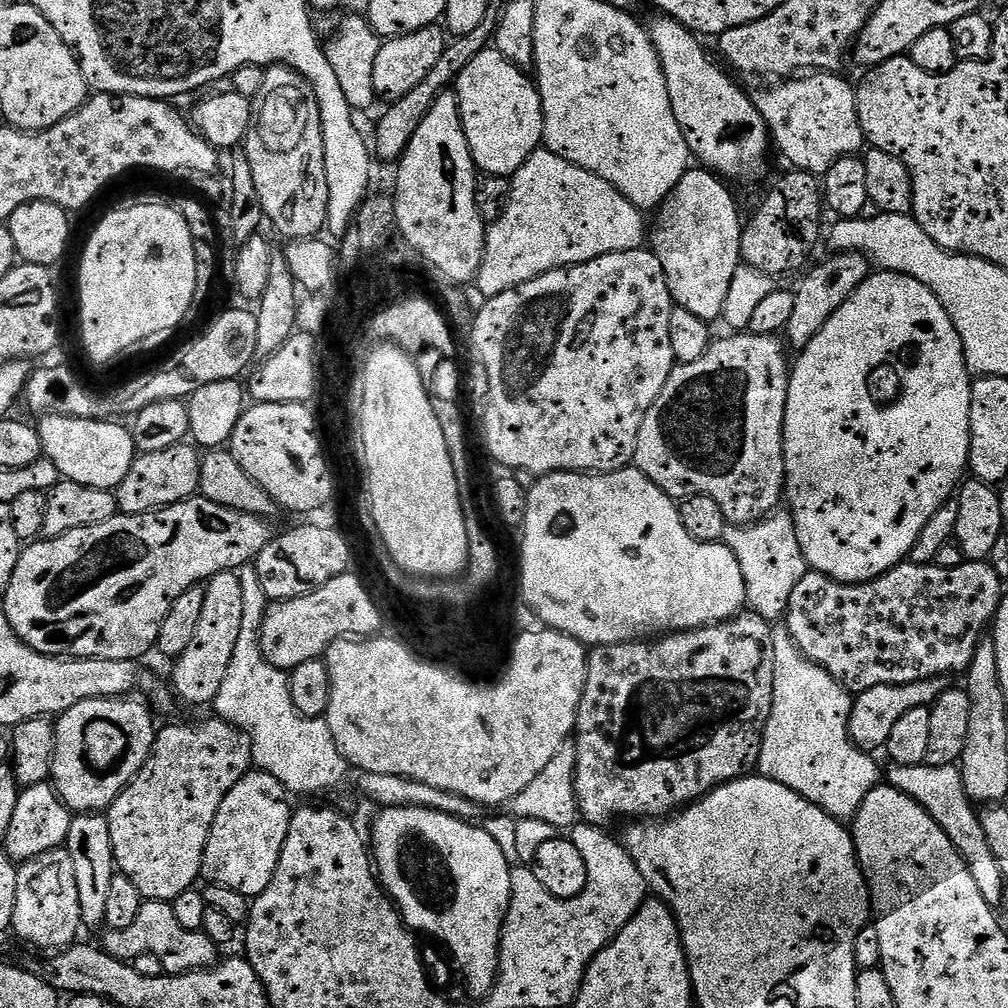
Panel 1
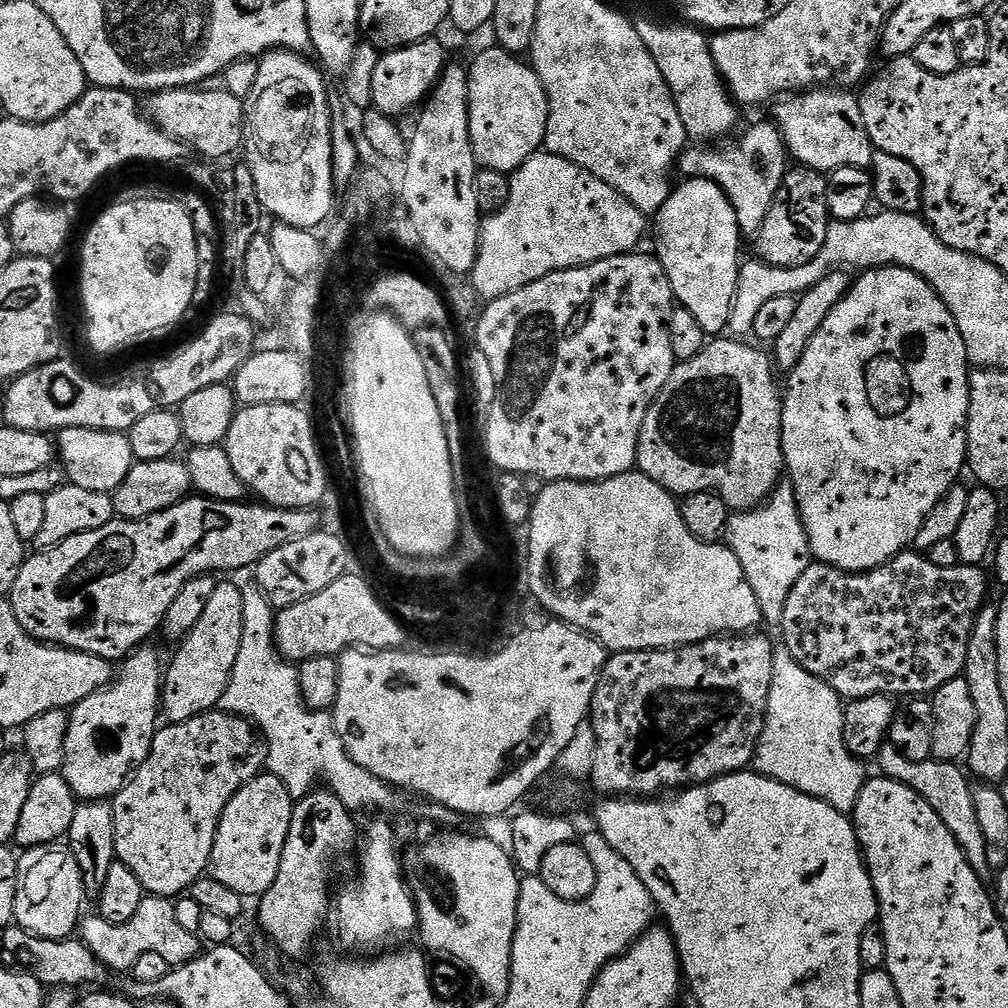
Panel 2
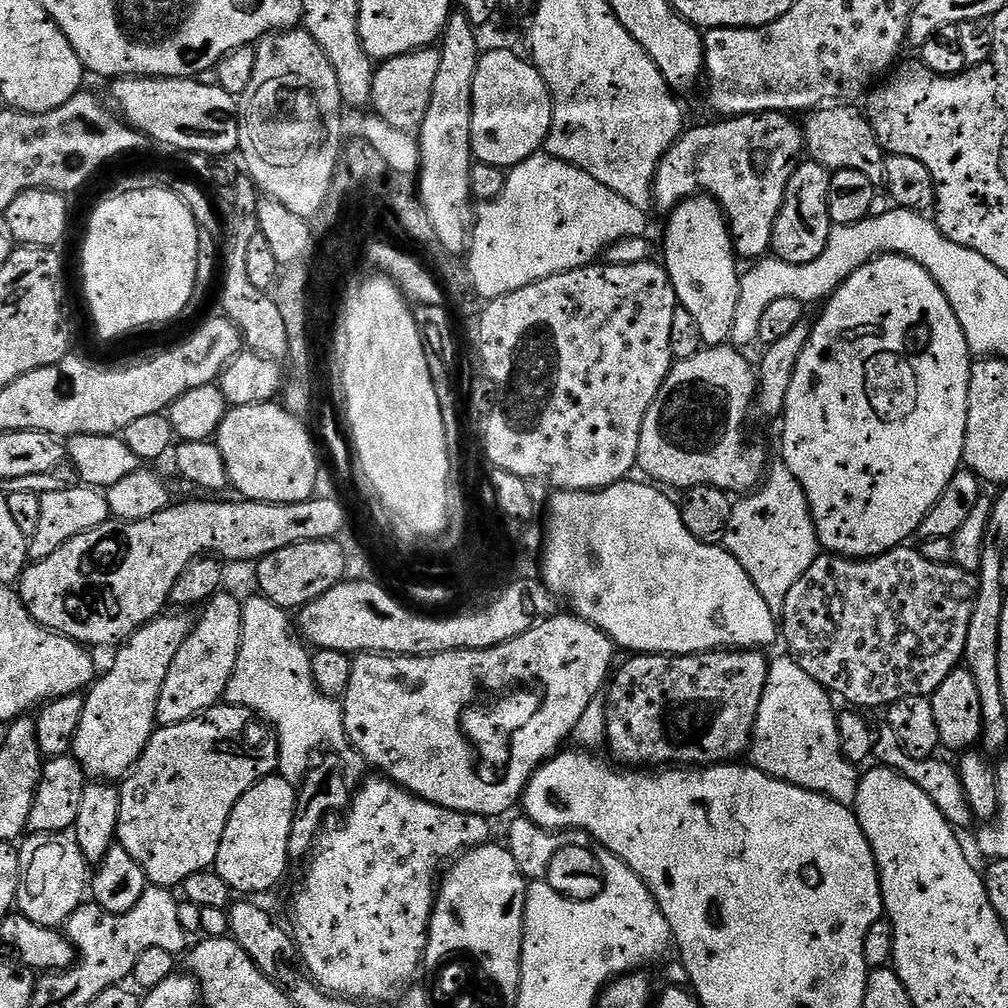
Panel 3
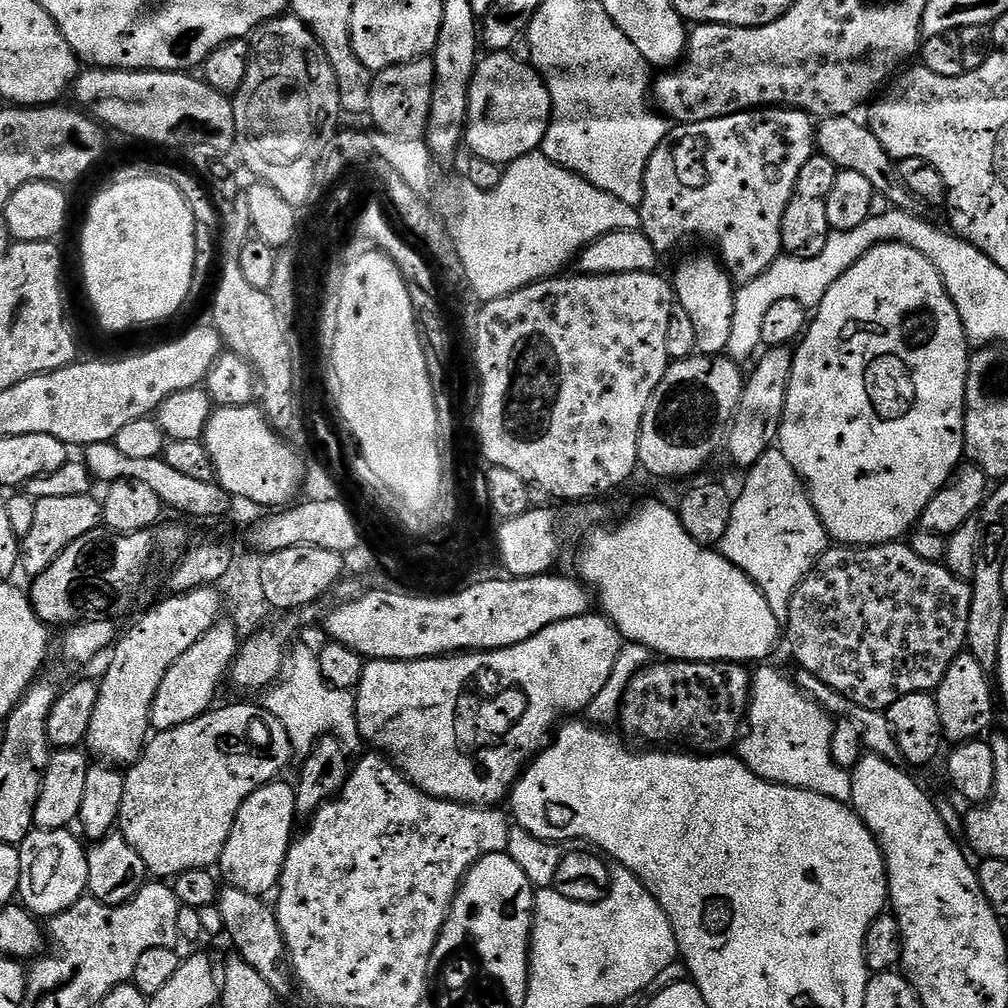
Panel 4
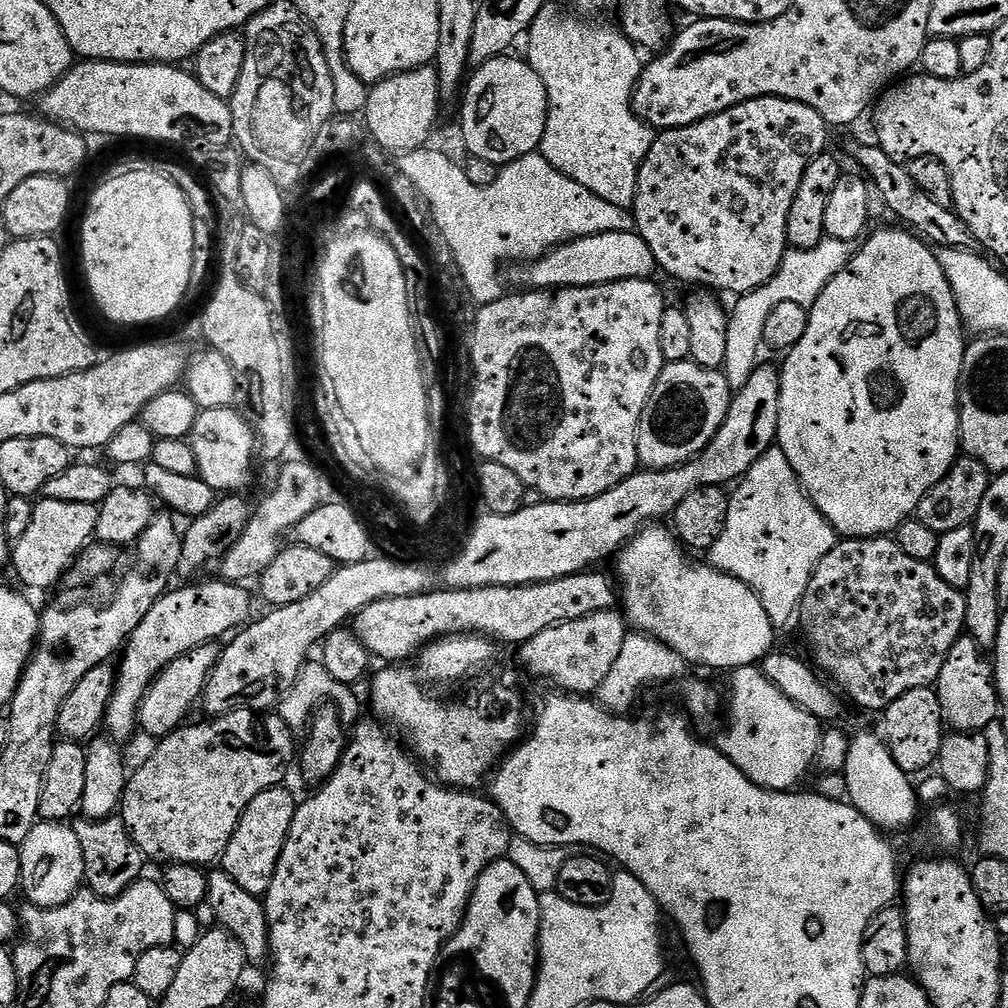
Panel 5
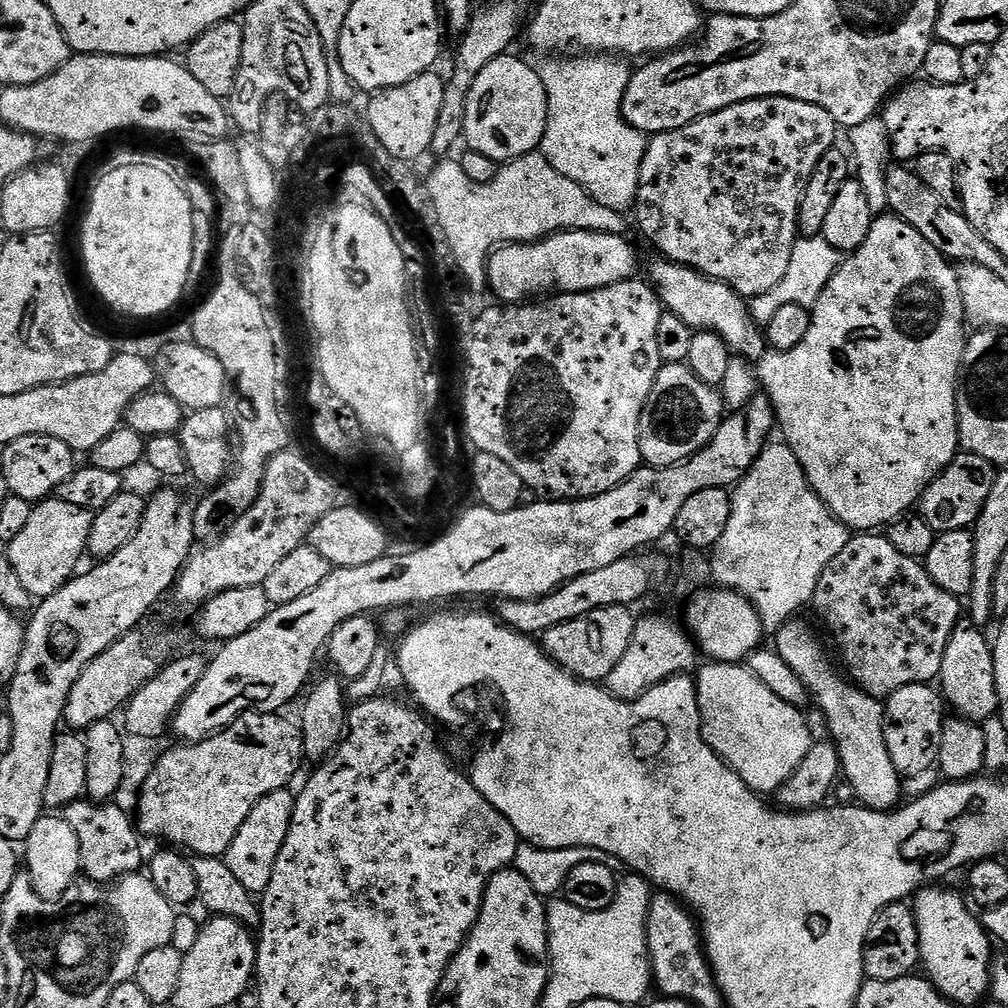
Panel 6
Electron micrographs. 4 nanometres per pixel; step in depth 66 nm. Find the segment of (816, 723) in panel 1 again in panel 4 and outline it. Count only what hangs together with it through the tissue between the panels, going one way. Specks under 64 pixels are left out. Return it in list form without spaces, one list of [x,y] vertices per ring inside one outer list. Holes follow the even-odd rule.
[[[768,666],[757,667],[760,669],[751,673],[746,731],[738,741],[739,759],[751,772],[772,784],[810,790],[848,804],[852,799],[852,774],[847,768],[839,768],[832,757],[833,717],[807,696],[791,675],[783,676],[776,668],[764,667]],[[784,736],[792,736],[789,748]],[[791,756],[792,776],[788,776],[788,759]]]

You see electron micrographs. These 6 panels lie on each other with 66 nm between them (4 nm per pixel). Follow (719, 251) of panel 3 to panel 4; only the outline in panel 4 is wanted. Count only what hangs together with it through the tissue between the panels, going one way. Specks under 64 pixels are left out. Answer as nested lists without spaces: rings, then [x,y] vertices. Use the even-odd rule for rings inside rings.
[[[715,255],[692,256],[676,272],[674,296],[679,307],[690,314],[694,322],[696,352],[702,356],[719,357],[727,353],[730,329],[734,323],[734,281]]]

